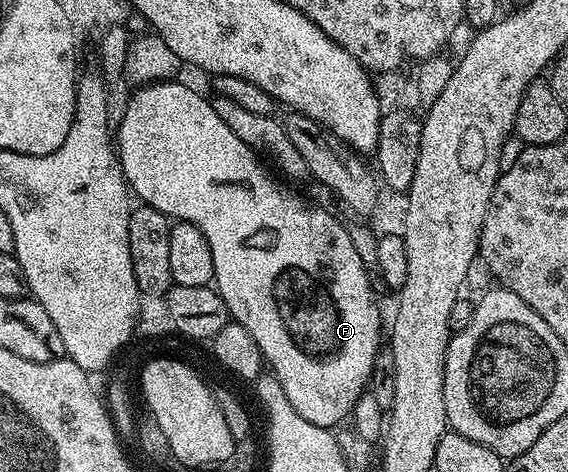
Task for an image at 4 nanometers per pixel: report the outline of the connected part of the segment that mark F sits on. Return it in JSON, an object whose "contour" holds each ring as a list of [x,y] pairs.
{"contour":[[[164,80],[146,84],[131,94],[122,121],[116,124],[116,151],[126,183],[145,207],[160,210],[171,221],[195,224],[208,238],[214,284],[233,323],[244,326],[256,338],[263,361],[284,386],[296,414],[316,426],[333,429],[353,413],[357,400],[367,391],[366,383],[378,360],[378,343],[384,340],[382,316],[374,301],[376,293],[369,288],[367,266],[356,254],[345,223],[289,192],[258,153],[228,130],[209,99],[178,83]]]}

